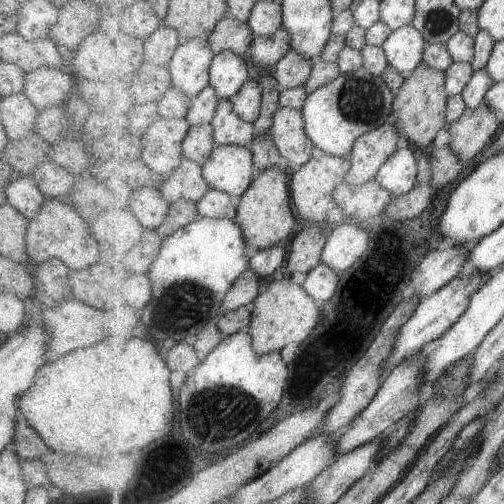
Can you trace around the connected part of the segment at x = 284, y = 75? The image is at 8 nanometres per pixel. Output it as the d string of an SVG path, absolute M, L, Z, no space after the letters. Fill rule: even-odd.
M290 50L272 69L277 78L277 88L284 91L287 89L305 86L313 72L313 62L305 60L299 52Z

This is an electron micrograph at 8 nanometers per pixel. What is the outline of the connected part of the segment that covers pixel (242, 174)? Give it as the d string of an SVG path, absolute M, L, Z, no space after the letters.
M218 145L209 162L203 164L203 176L211 189L242 197L257 176L257 166L250 148Z

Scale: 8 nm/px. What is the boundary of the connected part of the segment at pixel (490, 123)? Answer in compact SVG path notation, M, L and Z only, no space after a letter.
M487 104L479 108L468 108L465 114L452 125L448 125L451 148L459 156L463 168L473 168L471 160L475 160L487 146L493 144L493 138L500 132L501 126L497 112Z

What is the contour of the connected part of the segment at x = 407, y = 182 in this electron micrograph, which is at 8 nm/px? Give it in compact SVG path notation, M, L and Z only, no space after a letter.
M404 144L385 164L376 178L394 197L411 192L417 184L417 158L413 147Z

